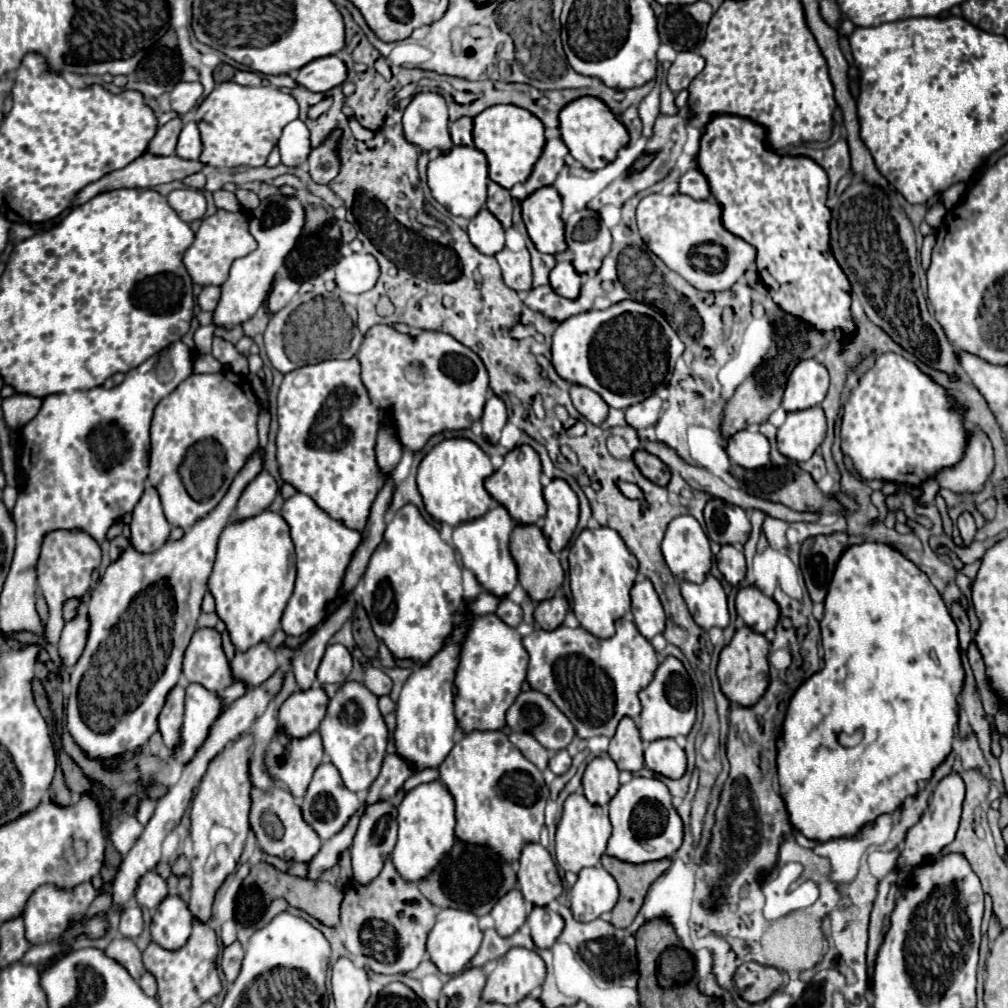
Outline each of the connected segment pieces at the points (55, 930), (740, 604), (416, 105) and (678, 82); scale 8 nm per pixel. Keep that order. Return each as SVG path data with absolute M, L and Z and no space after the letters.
M80 883L70 891L60 889L56 885L38 887L32 893L32 897L28 899L24 915L22 915L28 941L40 943L40 941L48 941L52 935L64 933L64 925L68 925L68 917L84 917L84 913L88 913L88 907L94 897L96 897L96 889L92 887L92 883Z
M754 585L742 587L736 595L736 611L744 619L746 627L756 633L766 633L768 629L776 627L780 609L774 599L766 597Z
M416 93L404 111L406 139L424 151L440 149L446 153L452 147L448 133L448 107L440 93Z
M682 51L678 53L676 61L672 63L668 71L668 87L670 91L678 93L682 89L688 89L690 81L704 69L704 59L694 51Z

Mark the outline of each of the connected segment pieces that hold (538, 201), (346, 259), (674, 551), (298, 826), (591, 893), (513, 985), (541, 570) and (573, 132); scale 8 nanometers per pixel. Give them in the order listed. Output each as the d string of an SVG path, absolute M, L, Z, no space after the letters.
M544 187L522 201L522 219L540 253L556 255L566 249L562 201L554 187Z
M353 241L340 247L341 255L335 264L336 285L346 293L364 293L376 285L380 267L374 255L358 251L362 249L361 241Z
M692 515L676 517L668 525L662 555L672 575L690 583L702 583L712 567L710 541Z
M274 783L268 789L258 789L252 785L250 797L250 829L256 835L258 847L266 855L276 855L286 861L310 861L320 851L320 837L316 837L316 831L310 825L304 825L300 807L284 785Z
M586 867L578 873L578 881L570 889L570 911L576 921L588 923L600 917L618 901L618 885L602 867Z
M512 947L488 975L482 999L512 1007L516 1001L528 997L532 989L542 985L544 975L546 967L538 953L524 947Z
M516 525L510 535L510 553L518 567L518 581L528 591L532 601L544 601L556 595L564 581L564 571L558 557L550 551L548 541L538 525Z
M580 97L568 103L560 113L560 133L570 149L570 155L586 169L602 169L612 163L622 147L628 145L626 127L614 117L614 113L596 97Z

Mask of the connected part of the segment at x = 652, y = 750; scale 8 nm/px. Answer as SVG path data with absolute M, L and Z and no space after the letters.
M656 739L644 749L644 763L664 777L680 779L686 771L686 753L674 739Z

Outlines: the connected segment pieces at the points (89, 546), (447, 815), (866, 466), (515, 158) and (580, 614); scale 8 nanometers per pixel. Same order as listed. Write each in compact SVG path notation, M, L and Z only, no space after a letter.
M52 531L44 539L42 553L38 559L38 585L50 609L50 617L44 633L48 643L56 643L60 637L60 631L64 627L64 617L62 617L64 603L88 591L90 575L98 565L100 565L100 545L82 531Z
M440 779L422 783L414 789L410 789L404 797L404 801L398 805L398 841L392 851L392 861L398 869L398 873L406 881L420 881L420 877L426 877L444 853L452 849L454 841L454 799L450 791L444 787Z
M884 353L860 377L858 387L844 405L840 439L842 451L866 481L882 479L920 487L936 469L956 465L966 445L962 411L952 407L946 391L924 375L912 361Z
M492 105L492 107L484 109L480 115L474 117L474 145L480 151L486 153L490 179L494 183L498 183L498 185L504 185L506 189L514 187L516 183L526 183L526 179L530 177L530 173L534 169L534 163L542 155L544 143L546 143L546 137L544 137L544 125L542 125L542 121L536 115L532 115L526 109L520 109L516 105Z
M608 527L584 529L570 547L570 587L574 599L574 615L578 623L598 639L614 633L614 623L630 611L630 589L638 575L638 561L628 551L624 539Z

